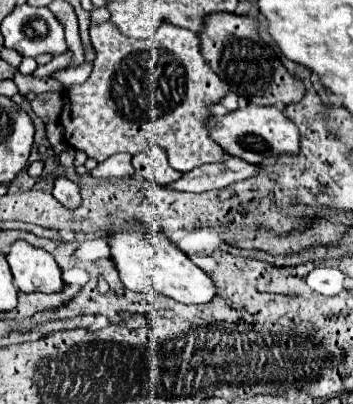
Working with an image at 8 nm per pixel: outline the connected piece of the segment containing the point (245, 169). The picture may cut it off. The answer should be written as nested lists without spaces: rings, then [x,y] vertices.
[[[229,156],[227,160],[217,164],[203,164],[199,168],[193,168],[191,172],[183,174],[177,182],[173,182],[171,188],[183,190],[183,192],[207,192],[215,188],[225,188],[257,172],[259,172],[259,166]]]

